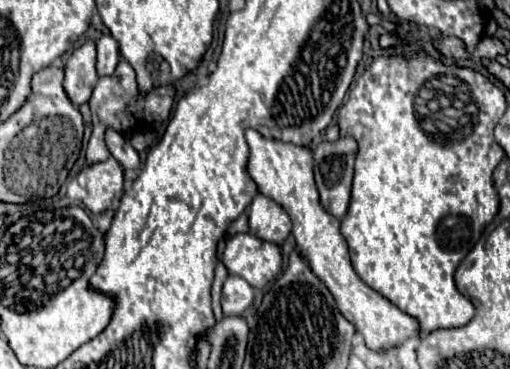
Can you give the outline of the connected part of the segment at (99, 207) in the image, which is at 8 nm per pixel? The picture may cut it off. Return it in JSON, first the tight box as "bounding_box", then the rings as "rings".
{"bounding_box":[77,157,123,213],"rings":[[[113,157],[93,167],[81,169],[77,179],[87,191],[83,205],[91,213],[103,213],[111,209],[113,199],[123,191],[123,167]]]}

